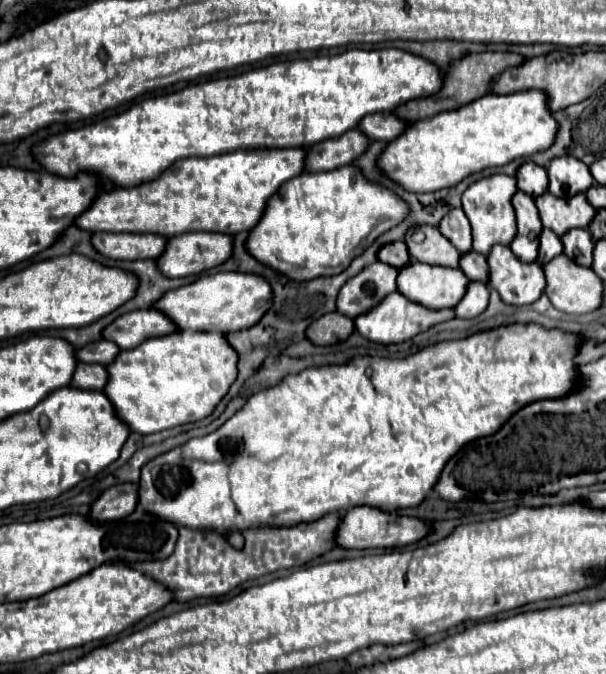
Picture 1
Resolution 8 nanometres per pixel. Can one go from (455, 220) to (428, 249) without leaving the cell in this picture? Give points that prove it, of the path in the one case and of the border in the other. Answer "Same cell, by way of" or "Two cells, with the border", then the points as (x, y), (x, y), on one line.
Two cells, with the border (438, 228), (439, 232), (441, 232), (441, 234), (443, 234), (443, 236), (462, 255)

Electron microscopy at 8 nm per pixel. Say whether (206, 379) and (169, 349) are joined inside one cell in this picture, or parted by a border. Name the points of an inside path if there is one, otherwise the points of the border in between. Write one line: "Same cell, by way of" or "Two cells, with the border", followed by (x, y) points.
Same cell, by way of (169, 385), (158, 357)

